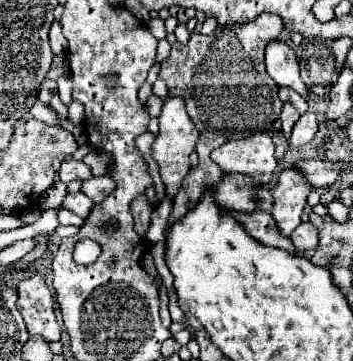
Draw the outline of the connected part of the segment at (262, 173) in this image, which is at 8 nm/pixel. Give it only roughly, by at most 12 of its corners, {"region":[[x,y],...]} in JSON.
{"region":[[272,134],[230,140],[212,152],[224,172],[270,184]]}

